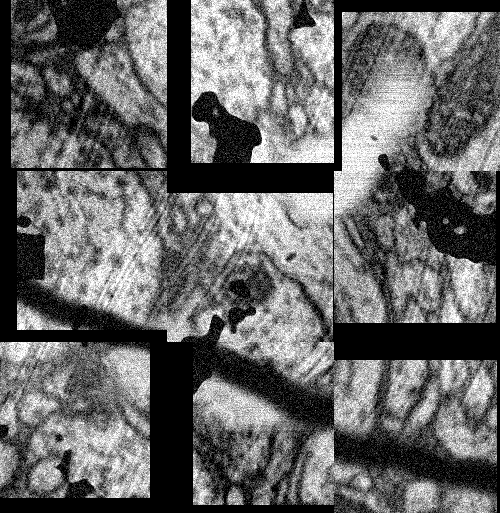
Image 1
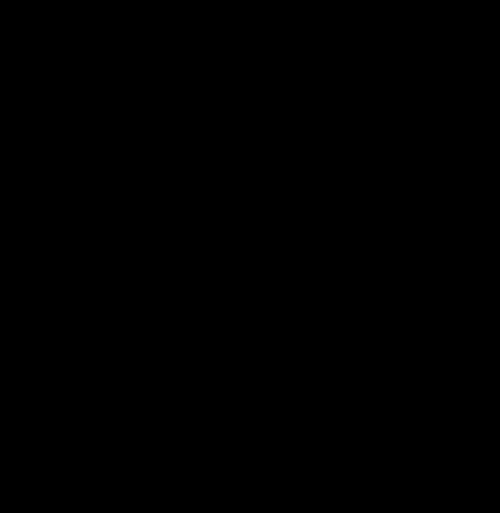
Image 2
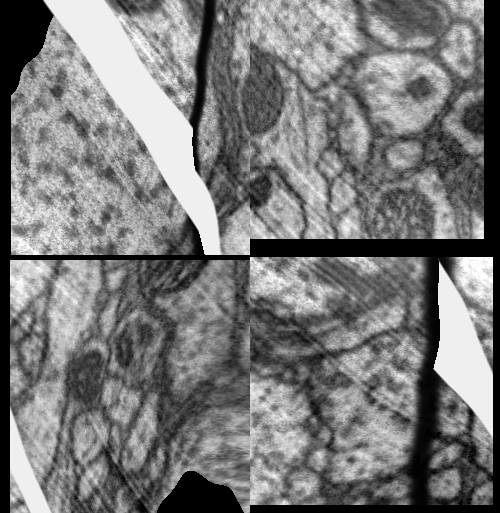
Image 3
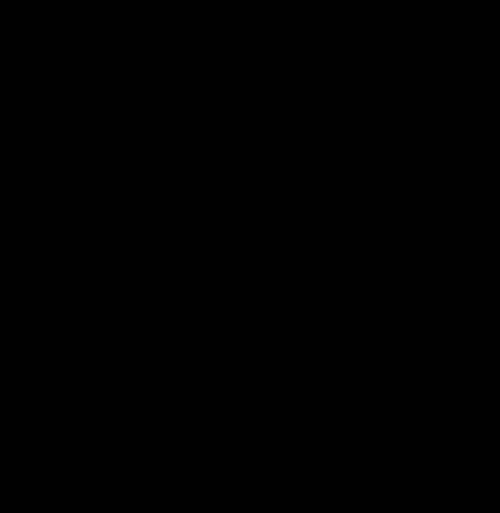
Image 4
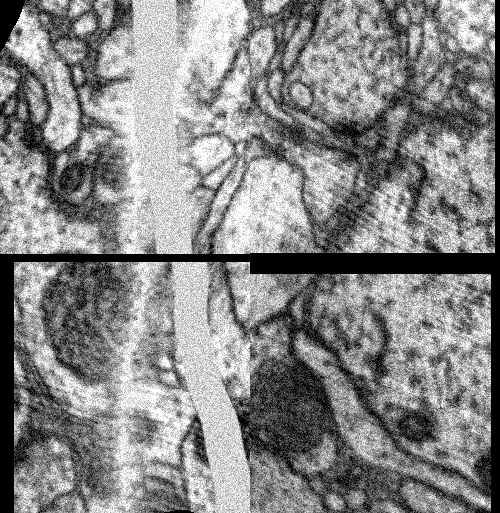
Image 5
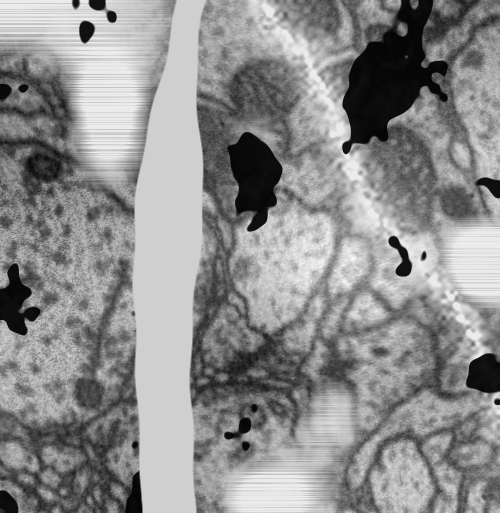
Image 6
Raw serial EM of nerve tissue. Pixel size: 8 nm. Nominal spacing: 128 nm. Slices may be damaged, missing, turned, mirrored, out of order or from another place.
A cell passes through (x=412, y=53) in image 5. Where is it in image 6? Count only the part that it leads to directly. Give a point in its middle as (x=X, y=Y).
(x=118, y=492)

